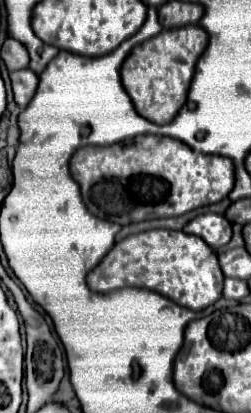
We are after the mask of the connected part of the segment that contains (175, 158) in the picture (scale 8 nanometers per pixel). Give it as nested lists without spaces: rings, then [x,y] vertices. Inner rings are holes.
[[[137,136],[113,146],[95,148],[95,152],[89,150],[89,146],[83,146],[71,156],[71,176],[81,188],[87,210],[97,218],[121,226],[181,216],[189,210],[215,204],[227,198],[235,182],[229,158],[193,152],[187,144],[167,136]]]

